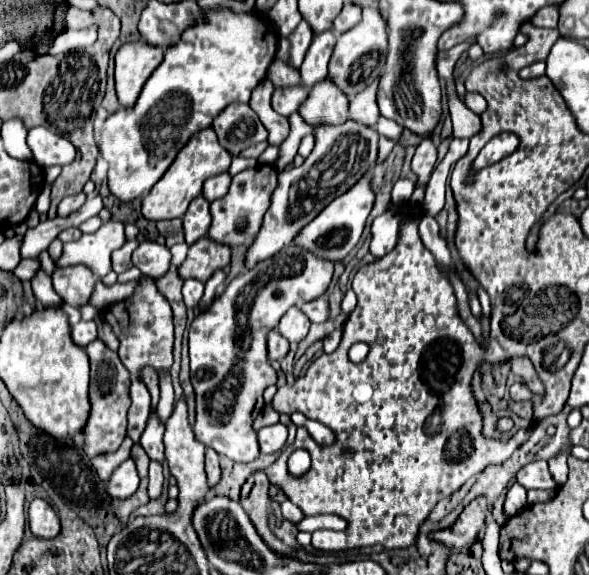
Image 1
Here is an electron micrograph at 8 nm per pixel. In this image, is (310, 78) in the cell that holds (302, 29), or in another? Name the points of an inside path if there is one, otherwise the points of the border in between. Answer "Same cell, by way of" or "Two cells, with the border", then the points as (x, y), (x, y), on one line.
Two cells, with the border (297, 66), (300, 66), (303, 63), (303, 60), (305, 59), (307, 50), (311, 45), (314, 35)

